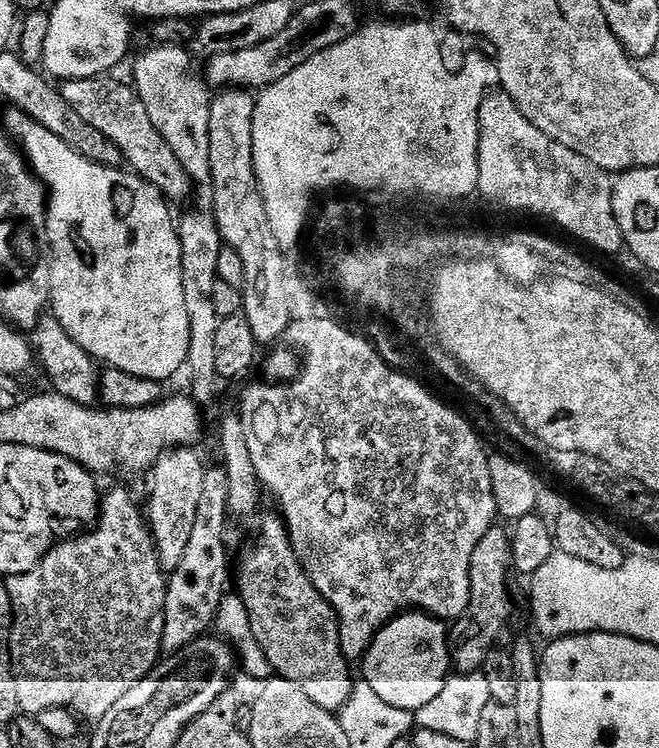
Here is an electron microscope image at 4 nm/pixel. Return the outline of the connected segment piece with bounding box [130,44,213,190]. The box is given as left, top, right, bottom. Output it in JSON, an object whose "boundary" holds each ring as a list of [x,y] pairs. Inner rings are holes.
{"boundary":[[[160,44],[149,52],[144,52],[132,68],[131,83],[154,122],[154,130],[166,138],[166,146],[174,150],[174,158],[182,164],[182,170],[192,180],[197,189],[212,187],[210,170],[210,106],[213,93],[192,73],[192,56],[176,44]]]}

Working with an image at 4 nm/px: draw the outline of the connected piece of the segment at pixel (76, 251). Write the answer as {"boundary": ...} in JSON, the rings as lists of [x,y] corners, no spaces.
{"boundary":[[[51,138],[50,146],[52,148],[41,150],[40,168],[37,167],[35,173],[46,189],[46,219],[42,232],[46,237],[46,244],[48,240],[47,255],[48,252],[52,255],[52,261],[49,264],[47,261],[46,264],[51,315],[56,316],[58,322],[62,322],[66,334],[70,334],[70,338],[74,338],[74,342],[78,342],[78,346],[82,346],[82,350],[86,350],[93,361],[138,378],[168,382],[179,368],[181,371],[187,365],[190,350],[190,318],[186,314],[186,297],[182,294],[182,246],[177,221],[174,216],[172,220],[171,214],[168,213],[169,201],[164,199],[154,185],[146,183],[135,172],[123,167],[108,168],[105,164],[90,162],[90,158],[70,150],[70,146],[62,142],[62,138]]]}

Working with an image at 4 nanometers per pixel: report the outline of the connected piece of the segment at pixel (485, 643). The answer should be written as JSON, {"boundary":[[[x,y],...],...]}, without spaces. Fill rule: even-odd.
{"boundary":[[[493,526],[474,546],[474,556],[470,558],[470,602],[450,628],[450,664],[457,673],[479,672],[485,667],[484,659],[508,620],[509,541],[507,531]]]}

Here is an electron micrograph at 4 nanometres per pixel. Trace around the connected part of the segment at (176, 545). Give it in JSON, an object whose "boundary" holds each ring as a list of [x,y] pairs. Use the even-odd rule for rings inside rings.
{"boundary":[[[195,447],[174,448],[165,451],[163,456],[156,459],[155,464],[148,469],[148,508],[146,504],[146,519],[152,534],[152,540],[156,544],[156,556],[160,559],[160,567],[165,573],[172,573],[182,562],[182,553],[186,550],[186,541],[190,539],[190,533],[194,531],[194,517],[198,515],[198,498],[202,495],[202,478],[206,467],[205,461],[200,461]]]}

